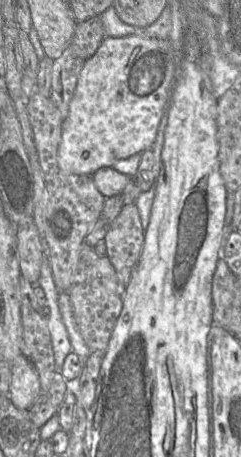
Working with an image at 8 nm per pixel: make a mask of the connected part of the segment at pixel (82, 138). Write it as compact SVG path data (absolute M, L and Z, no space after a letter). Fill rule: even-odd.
M141 32L122 38L105 37L96 53L84 61L75 92L69 104L68 116L62 120L62 135L58 148L59 173L92 176L97 170L112 165L120 159L150 150L155 142L160 121L167 109L170 95L179 69L179 53L176 53L169 39L148 38Z

